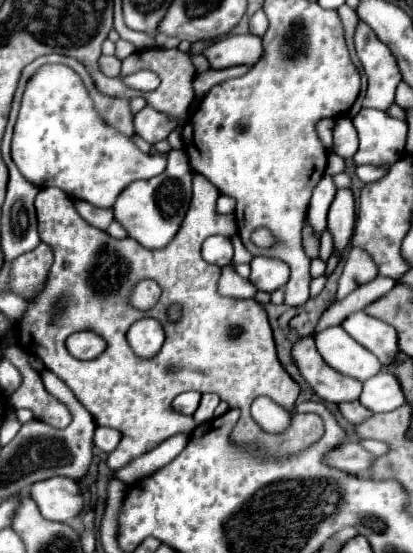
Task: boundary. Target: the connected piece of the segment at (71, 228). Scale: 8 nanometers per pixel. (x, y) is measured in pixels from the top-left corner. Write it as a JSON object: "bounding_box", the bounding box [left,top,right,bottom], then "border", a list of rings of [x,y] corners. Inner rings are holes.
{"bounding_box":[16,174,324,472],"border":[[[194,174],[194,196],[190,202],[190,208],[186,212],[186,218],[174,236],[174,240],[162,248],[162,250],[146,250],[132,238],[116,240],[108,238],[106,232],[90,226],[80,214],[76,212],[72,200],[58,188],[46,188],[40,190],[36,196],[36,210],[38,210],[38,232],[42,242],[46,242],[52,252],[54,252],[54,264],[48,272],[46,284],[42,292],[38,292],[34,298],[26,300],[28,306],[24,310],[22,320],[16,324],[16,336],[18,336],[18,346],[26,350],[28,354],[32,352],[38,356],[48,370],[52,370],[60,380],[68,384],[68,388],[74,392],[74,396],[90,410],[98,426],[116,428],[122,432],[122,440],[118,448],[108,456],[108,466],[116,472],[122,466],[130,464],[134,458],[154,450],[160,442],[174,434],[190,434],[194,430],[194,418],[184,416],[174,412],[172,400],[188,390],[196,392],[216,392],[220,399],[228,402],[230,408],[240,408],[244,412],[244,422],[236,424],[236,444],[244,444],[254,448],[256,454],[264,458],[286,458],[300,454],[314,442],[318,442],[324,434],[324,424],[318,416],[302,416],[296,414],[290,428],[284,434],[266,434],[252,418],[250,418],[250,407],[258,396],[268,396],[276,404],[284,406],[286,410],[294,408],[294,402],[300,394],[300,386],[290,378],[290,374],[282,368],[278,356],[276,356],[276,346],[272,338],[272,330],[266,318],[264,308],[254,302],[254,300],[236,300],[236,298],[226,298],[218,294],[218,278],[220,278],[220,268],[214,264],[204,262],[200,254],[200,246],[208,236],[220,234],[220,236],[232,236],[238,232],[236,218],[234,214],[220,216],[216,214],[214,206],[218,200],[218,190],[200,174]],[[142,278],[154,278],[160,288],[162,288],[162,298],[154,310],[148,310],[146,314],[138,314],[138,310],[126,310],[126,294],[130,294],[130,286],[134,282],[140,282]],[[64,300],[66,305],[62,312],[56,313],[50,322],[50,314],[55,314],[54,303]],[[170,304],[180,304],[182,308],[182,318],[172,324],[166,316]],[[142,318],[156,318],[164,326],[164,346],[160,352],[144,360],[140,356],[134,356],[132,348],[128,346],[126,332],[128,328]],[[78,330],[90,330],[96,332],[98,336],[104,336],[108,348],[94,360],[82,362],[70,356],[66,350],[64,342],[68,334],[78,332]]]}

